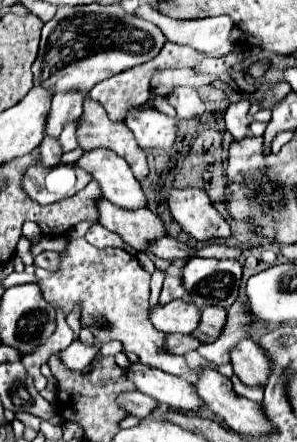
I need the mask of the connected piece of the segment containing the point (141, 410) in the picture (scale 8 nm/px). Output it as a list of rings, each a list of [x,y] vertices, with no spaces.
[[[124,392],[118,396],[118,404],[138,418],[146,418],[152,414],[152,410],[158,408],[158,402],[142,392]]]

